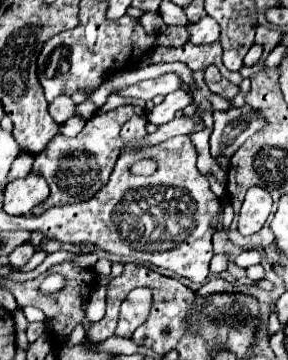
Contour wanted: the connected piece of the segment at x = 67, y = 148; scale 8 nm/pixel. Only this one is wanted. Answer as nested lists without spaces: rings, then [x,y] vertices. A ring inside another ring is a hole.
[[[123,105],[117,107],[115,111],[107,111],[103,115],[95,115],[87,121],[85,129],[69,139],[63,133],[57,133],[47,149],[43,149],[33,163],[33,171],[41,173],[49,187],[51,187],[51,195],[47,201],[43,201],[43,205],[39,205],[37,209],[33,209],[31,213],[41,215],[45,209],[55,207],[55,205],[73,205],[73,203],[81,203],[81,201],[89,201],[91,197],[95,197],[95,193],[107,185],[109,175],[113,171],[115,159],[119,155],[121,149],[121,141],[119,141],[119,131],[125,125],[125,121],[129,121],[135,115],[143,115],[145,109],[143,107],[135,107],[135,105]]]

